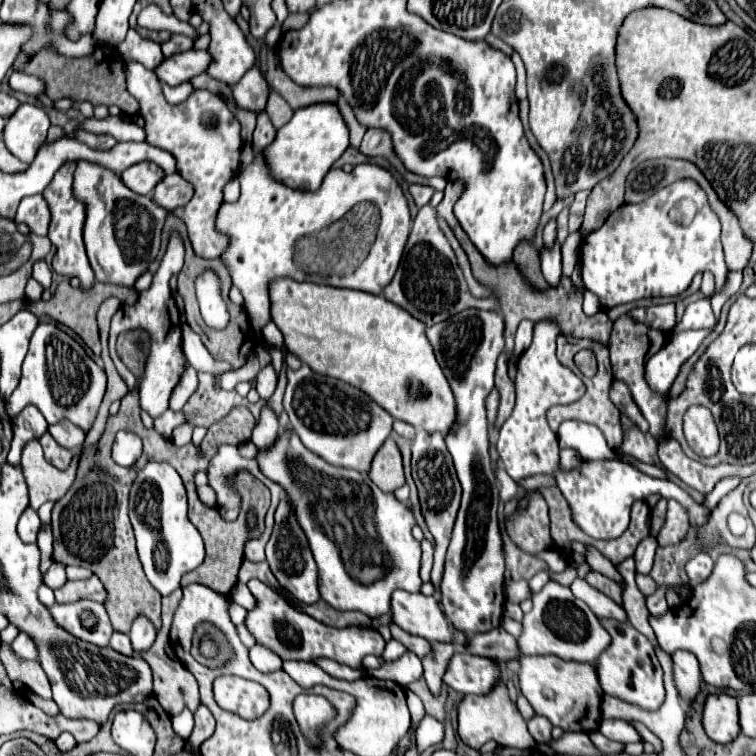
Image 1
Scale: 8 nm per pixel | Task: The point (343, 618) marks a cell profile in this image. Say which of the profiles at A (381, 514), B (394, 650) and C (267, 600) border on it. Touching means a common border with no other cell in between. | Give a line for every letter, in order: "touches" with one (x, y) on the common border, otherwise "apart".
A: touches (345, 610)
B: apart
C: touches (332, 625)

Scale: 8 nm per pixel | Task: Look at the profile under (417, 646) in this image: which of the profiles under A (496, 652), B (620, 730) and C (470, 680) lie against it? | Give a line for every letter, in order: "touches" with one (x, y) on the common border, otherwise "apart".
A: apart
B: apart
C: apart

